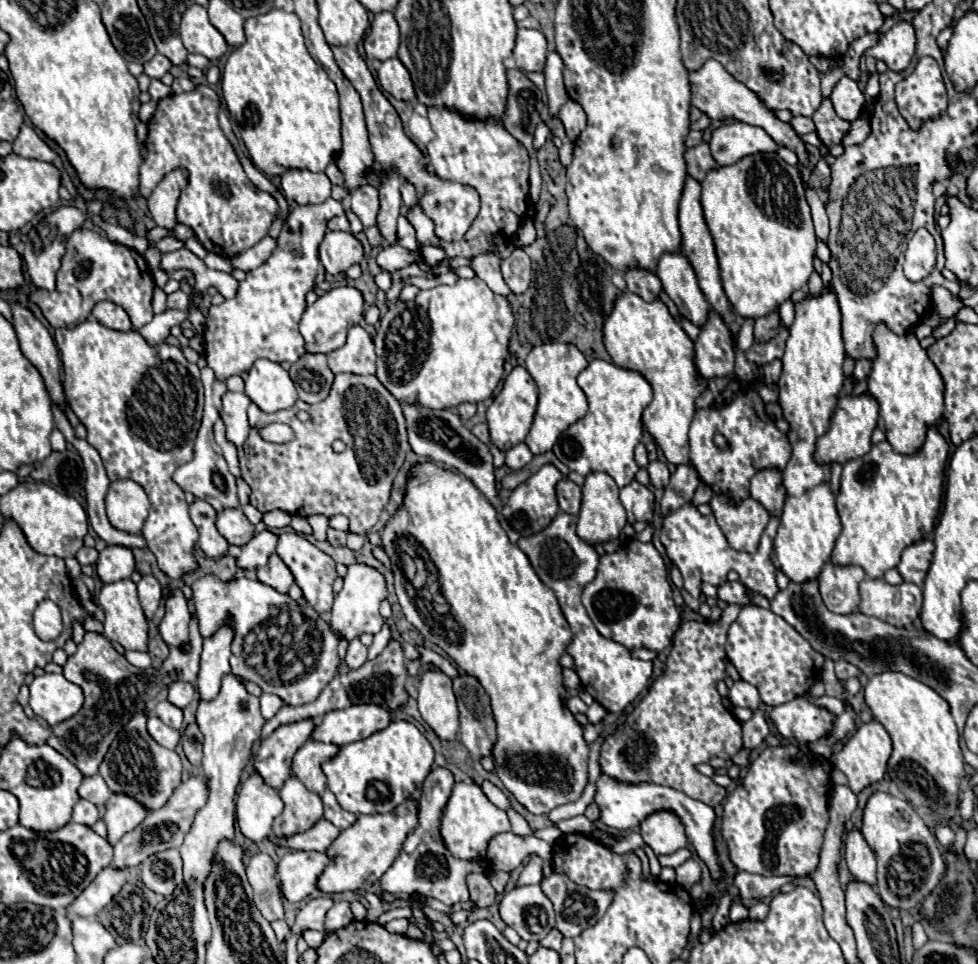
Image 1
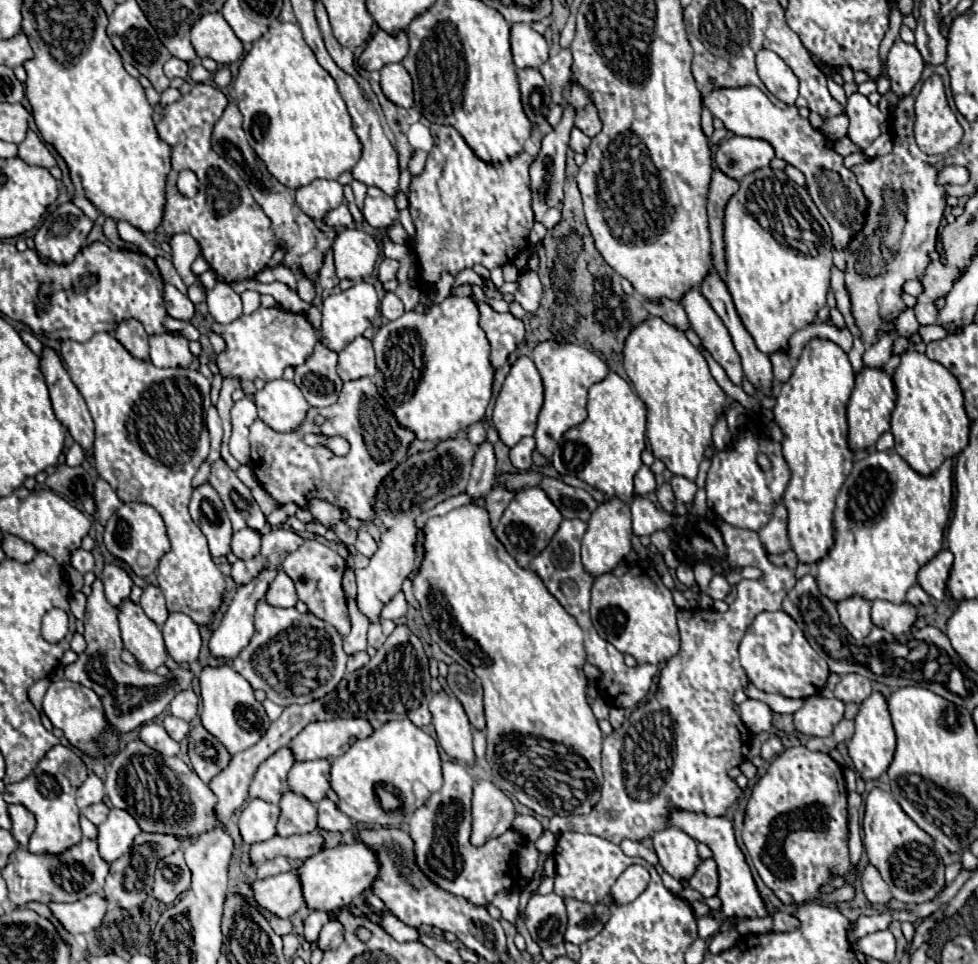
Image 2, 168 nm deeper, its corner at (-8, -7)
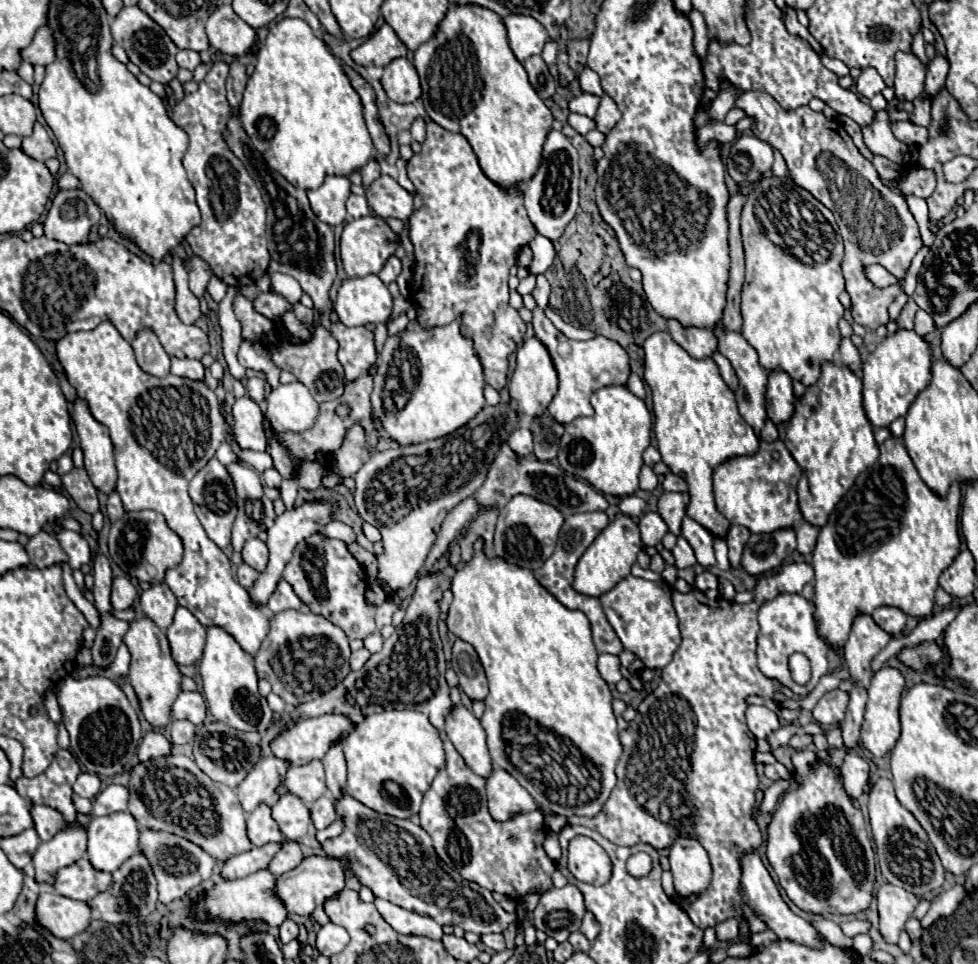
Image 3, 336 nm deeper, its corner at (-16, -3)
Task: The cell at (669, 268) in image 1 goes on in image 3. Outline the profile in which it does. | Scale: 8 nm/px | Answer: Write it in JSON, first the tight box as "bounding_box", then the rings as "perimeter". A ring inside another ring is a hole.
{"bounding_box":[714,327,768,437],"perimeter":[[[722,327],[714,329],[716,337],[718,337],[718,351],[722,355],[726,355],[730,359],[730,363],[736,369],[736,375],[740,379],[740,385],[736,389],[736,403],[738,403],[738,413],[742,415],[742,419],[754,429],[754,433],[760,437],[760,431],[766,423],[766,383],[768,383],[768,373],[760,367],[758,359],[756,359],[756,351],[754,347],[740,335],[740,333],[732,333],[732,331],[722,331]]]}

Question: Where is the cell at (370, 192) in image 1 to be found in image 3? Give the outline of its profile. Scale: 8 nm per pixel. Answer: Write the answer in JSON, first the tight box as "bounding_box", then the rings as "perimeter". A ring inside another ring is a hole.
{"bounding_box":[366,175,414,221],"perimeter":[[[380,175],[374,179],[366,189],[366,199],[370,209],[382,219],[396,217],[406,221],[414,211],[412,193],[400,187],[390,175]]]}

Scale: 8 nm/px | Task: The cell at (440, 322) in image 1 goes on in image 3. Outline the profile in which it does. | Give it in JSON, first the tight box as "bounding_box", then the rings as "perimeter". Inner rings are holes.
{"bounding_box":[370,319,484,445],"perimeter":[[[460,319],[452,321],[446,327],[434,327],[430,331],[402,331],[396,337],[388,337],[380,353],[380,365],[374,375],[374,389],[370,395],[372,419],[378,425],[380,433],[388,435],[400,445],[424,443],[444,437],[468,423],[484,407],[482,391],[484,371],[478,357],[474,355],[472,341],[464,339],[460,333]]]}

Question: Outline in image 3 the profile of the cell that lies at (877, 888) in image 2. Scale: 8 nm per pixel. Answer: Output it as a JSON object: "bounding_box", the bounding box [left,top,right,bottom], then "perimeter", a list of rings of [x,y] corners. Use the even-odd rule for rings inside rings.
{"bounding_box":[878,885,920,943],"perimeter":[[[884,885],[878,889],[878,915],[880,915],[880,935],[886,943],[898,943],[906,919],[914,913],[920,897],[904,891],[902,887]]]}

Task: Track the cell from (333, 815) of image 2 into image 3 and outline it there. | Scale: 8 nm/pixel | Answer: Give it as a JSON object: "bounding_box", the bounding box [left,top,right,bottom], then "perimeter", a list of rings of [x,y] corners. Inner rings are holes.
{"bounding_box":[310,797,336,829],"perimeter":[[[320,797],[310,805],[310,815],[312,815],[312,823],[316,829],[326,829],[334,819],[336,819],[336,811],[332,807],[332,799],[330,797]]]}

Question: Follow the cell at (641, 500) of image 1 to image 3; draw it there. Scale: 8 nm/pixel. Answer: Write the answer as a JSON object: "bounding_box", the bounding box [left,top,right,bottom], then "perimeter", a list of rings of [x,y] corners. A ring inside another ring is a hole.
{"bounding_box":[640,513,668,547],"perimeter":[[[644,513],[640,517],[640,535],[642,535],[642,543],[646,547],[654,547],[656,543],[662,541],[664,533],[668,531],[668,525],[664,523],[664,519],[660,519],[658,513]]]}

